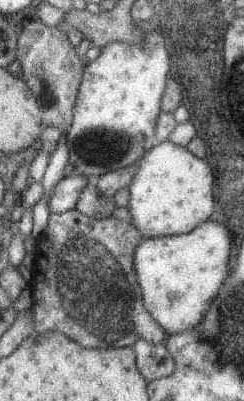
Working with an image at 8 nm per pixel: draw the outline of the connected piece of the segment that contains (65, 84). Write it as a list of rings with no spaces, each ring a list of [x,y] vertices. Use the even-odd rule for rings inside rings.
[[[27,20],[18,31],[16,58],[22,67],[22,78],[25,84],[31,88],[37,102],[41,104],[43,127],[53,126],[61,133],[68,132],[83,76],[83,62],[77,56],[75,46],[69,42],[66,31],[59,27],[50,27],[37,20]]]

